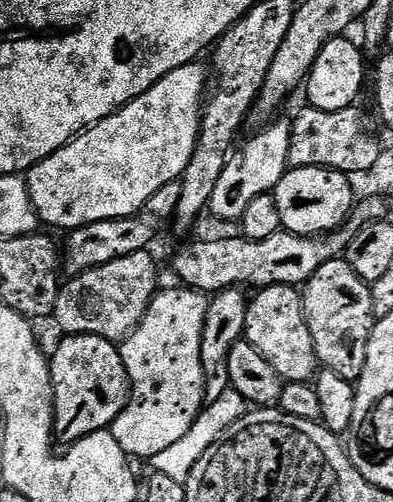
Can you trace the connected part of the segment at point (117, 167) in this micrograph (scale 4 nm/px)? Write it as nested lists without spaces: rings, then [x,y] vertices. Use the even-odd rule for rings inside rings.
[[[195,61],[182,68],[174,68],[174,72],[162,76],[150,89],[142,92],[142,96],[130,100],[121,110],[115,110],[106,116],[106,120],[94,124],[83,134],[76,135],[61,150],[27,171],[28,195],[36,209],[37,219],[43,225],[45,222],[63,232],[71,232],[102,220],[131,218],[145,209],[147,202],[163,185],[183,178],[200,135],[202,99],[206,94],[206,70],[200,65]]]

